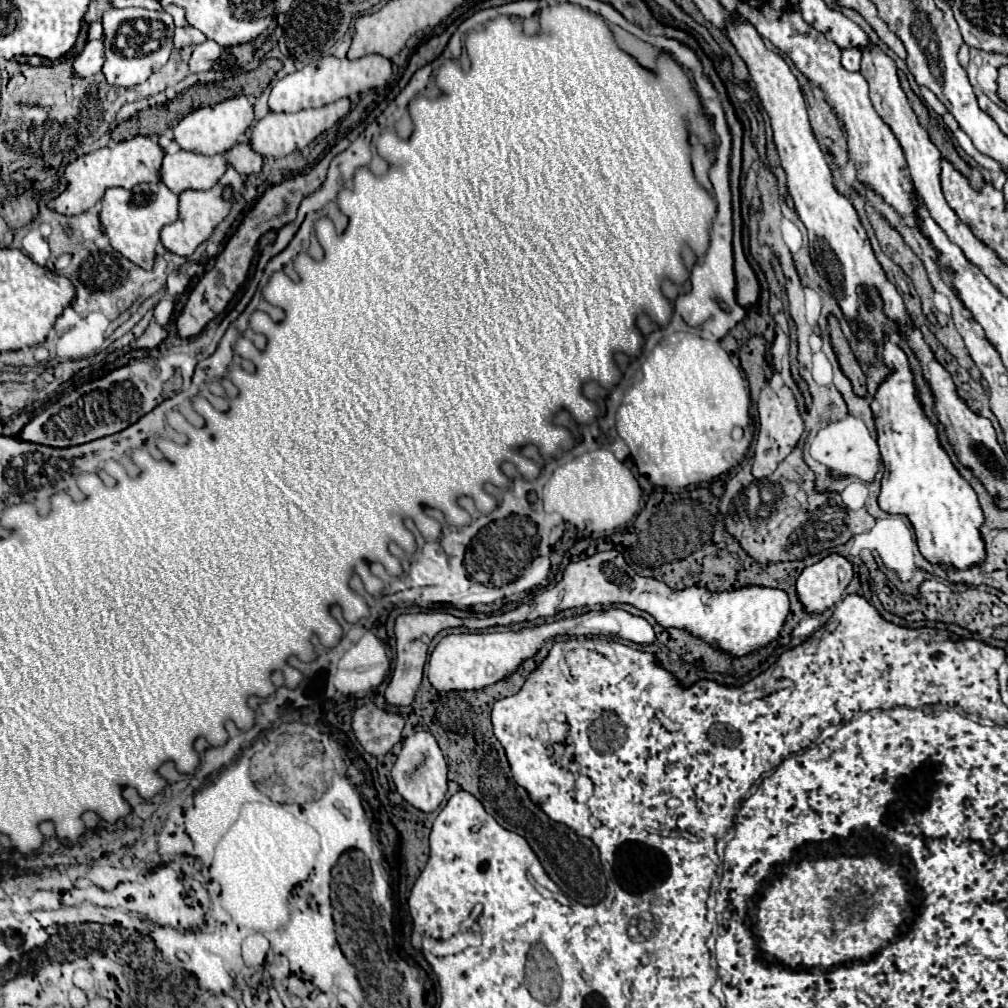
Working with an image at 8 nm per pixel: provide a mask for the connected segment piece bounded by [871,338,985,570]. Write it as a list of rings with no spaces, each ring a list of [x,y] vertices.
[[[885,338],[883,360],[893,370],[893,376],[887,378],[879,386],[877,394],[871,400],[871,408],[873,408],[875,420],[877,420],[877,442],[879,442],[881,458],[883,458],[883,466],[885,466],[885,474],[881,480],[879,506],[887,514],[901,514],[901,516],[909,518],[909,522],[913,524],[915,536],[917,536],[919,550],[925,556],[925,560],[929,560],[931,564],[947,566],[951,570],[971,570],[971,568],[983,564],[983,560],[985,560],[985,542],[981,538],[981,526],[983,526],[985,518],[979,508],[977,494],[955,470],[949,456],[945,454],[945,450],[939,444],[935,426],[925,418],[923,408],[915,396],[917,392],[913,386],[913,374],[911,374],[905,352],[897,344],[891,344]]]

